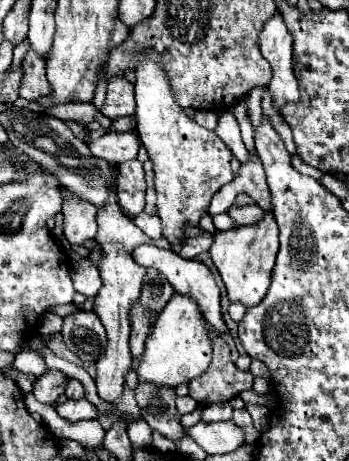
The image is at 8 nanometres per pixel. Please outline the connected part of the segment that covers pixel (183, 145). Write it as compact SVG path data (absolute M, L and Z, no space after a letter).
M152 51L138 55L140 65L136 69L136 131L140 133L142 145L154 163L154 187L156 187L156 209L162 221L162 235L170 243L174 253L180 253L186 243L184 227L198 225L200 217L208 211L210 199L226 183L234 179L230 169L230 149L224 141L196 121L182 113L182 107L174 101L166 73L160 69L158 57Z

